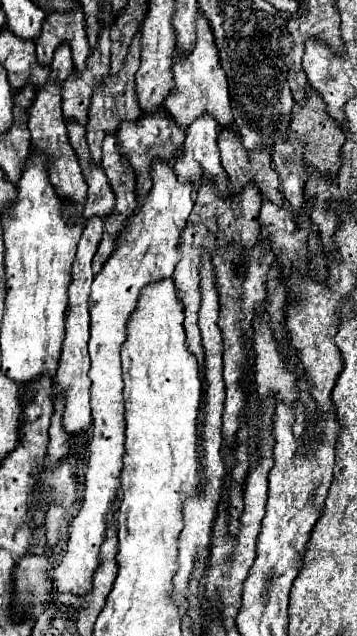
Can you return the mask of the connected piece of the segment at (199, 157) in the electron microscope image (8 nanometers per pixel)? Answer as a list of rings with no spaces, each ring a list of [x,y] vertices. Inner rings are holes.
[[[199,115],[187,127],[187,139],[183,147],[171,159],[173,171],[181,181],[201,181],[203,175],[211,175],[217,181],[219,195],[229,191],[225,169],[221,167],[217,147],[217,121],[211,115]]]

